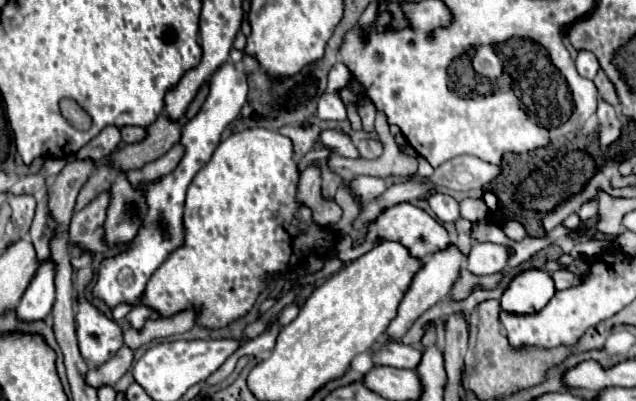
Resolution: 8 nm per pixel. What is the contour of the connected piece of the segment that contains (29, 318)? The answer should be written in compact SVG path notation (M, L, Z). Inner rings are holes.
M44 261L44 265L38 267L30 287L26 289L16 307L18 321L22 323L44 321L52 311L52 297L54 297L52 261Z

